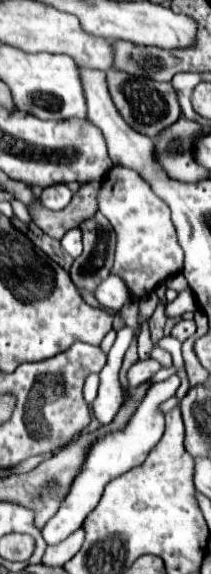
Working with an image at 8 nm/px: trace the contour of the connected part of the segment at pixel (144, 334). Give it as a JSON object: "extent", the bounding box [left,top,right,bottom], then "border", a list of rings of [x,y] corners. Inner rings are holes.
{"extent":[138,320,154,360],"border":[[[144,320],[144,322],[142,322],[142,326],[140,326],[140,336],[138,336],[138,354],[140,354],[140,358],[142,358],[142,360],[150,356],[152,346],[154,346],[154,342],[152,342],[152,338],[150,338],[148,320]]]}

